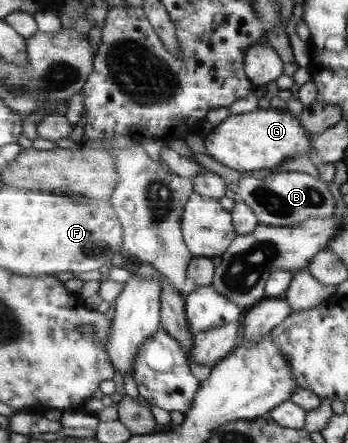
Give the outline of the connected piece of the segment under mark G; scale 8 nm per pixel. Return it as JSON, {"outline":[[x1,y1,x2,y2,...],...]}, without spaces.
{"outline":[[257,108,246,114,228,115,203,137,204,152,216,162,238,173,276,167,291,157,308,152,311,138,288,110]]}

